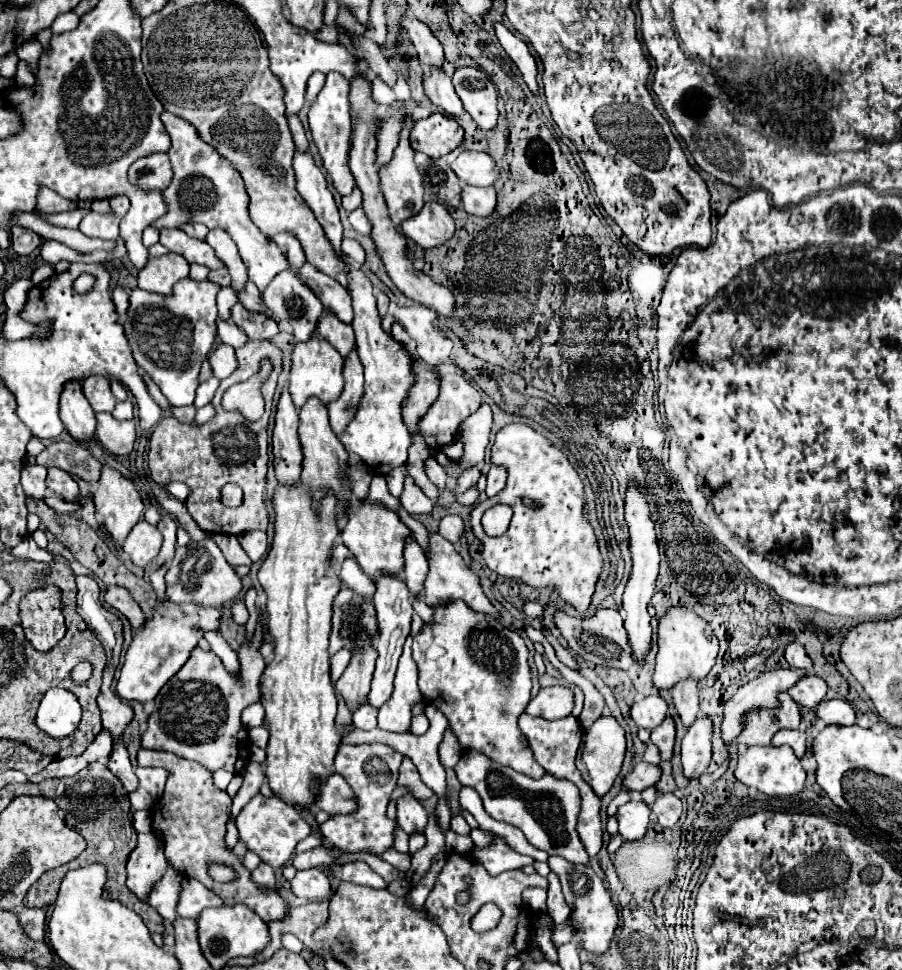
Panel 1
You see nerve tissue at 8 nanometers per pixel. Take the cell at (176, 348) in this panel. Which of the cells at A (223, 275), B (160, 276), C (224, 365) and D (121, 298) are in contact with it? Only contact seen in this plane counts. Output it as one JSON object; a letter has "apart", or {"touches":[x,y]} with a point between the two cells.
{"A":{"touches":[214,282]},"B":{"touches":[163,293]},"C":{"touches":[212,350]},"D":{"touches":[128,306]}}

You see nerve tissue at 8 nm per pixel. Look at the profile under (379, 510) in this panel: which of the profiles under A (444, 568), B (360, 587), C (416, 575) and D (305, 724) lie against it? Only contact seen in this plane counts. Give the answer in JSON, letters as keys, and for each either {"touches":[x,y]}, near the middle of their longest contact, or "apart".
{"A":"apart","B":{"touches":[360,568]},"C":{"touches":[402,554]},"D":{"touches":[339,530]}}

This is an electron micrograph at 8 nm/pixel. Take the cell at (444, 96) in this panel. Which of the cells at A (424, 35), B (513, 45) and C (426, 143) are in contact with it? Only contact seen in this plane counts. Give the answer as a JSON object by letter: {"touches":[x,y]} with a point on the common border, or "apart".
{"A":{"touches":[434,65]},"B":"apart","C":{"touches":[448,114]}}

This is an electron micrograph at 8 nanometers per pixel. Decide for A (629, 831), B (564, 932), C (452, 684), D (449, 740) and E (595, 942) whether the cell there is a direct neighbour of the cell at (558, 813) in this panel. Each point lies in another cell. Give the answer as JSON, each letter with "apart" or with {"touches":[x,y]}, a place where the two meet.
{"A":"apart","B":"apart","C":{"touches":[504,764]},"D":{"touches":[459,759]},"E":{"touches":[567,860]}}

